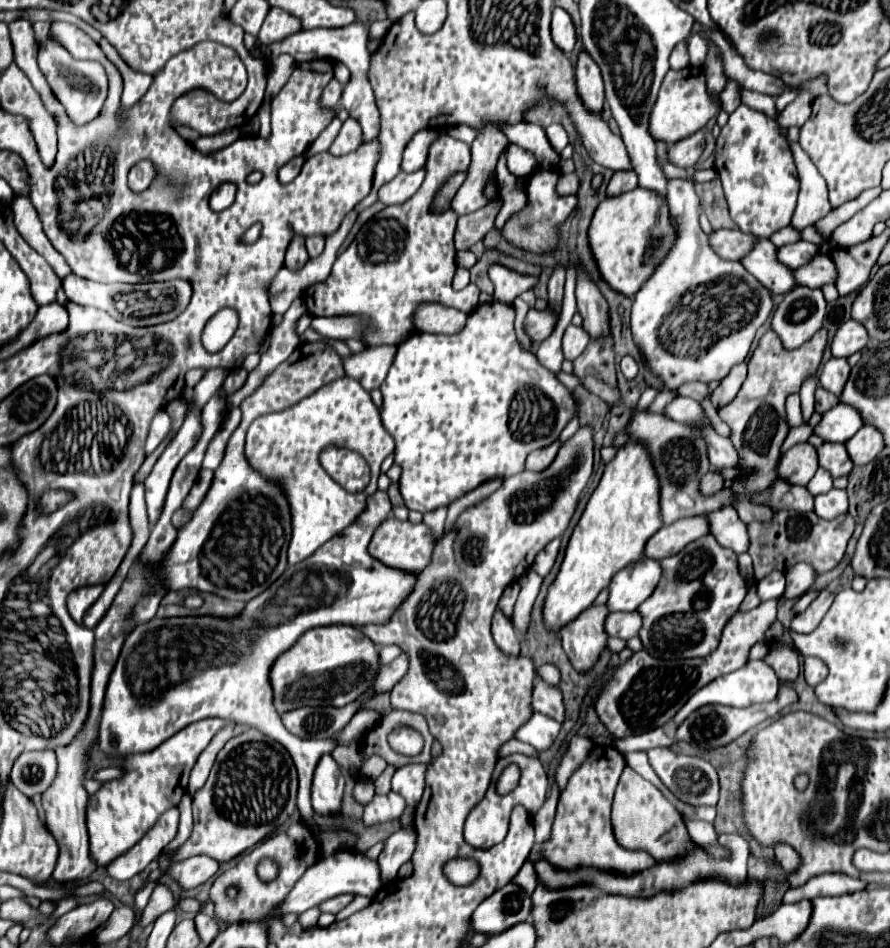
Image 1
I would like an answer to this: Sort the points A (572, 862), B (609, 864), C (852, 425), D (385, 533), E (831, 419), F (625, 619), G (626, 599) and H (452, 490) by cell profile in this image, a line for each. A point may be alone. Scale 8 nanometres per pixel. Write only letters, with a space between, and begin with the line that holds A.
A B
C E
D
F
G
H

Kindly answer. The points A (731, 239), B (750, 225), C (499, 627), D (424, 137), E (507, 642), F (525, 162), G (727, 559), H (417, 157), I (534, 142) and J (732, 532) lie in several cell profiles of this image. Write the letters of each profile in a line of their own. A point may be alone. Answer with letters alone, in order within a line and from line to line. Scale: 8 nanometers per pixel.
A
B
C E
D H
F
G
I
J

